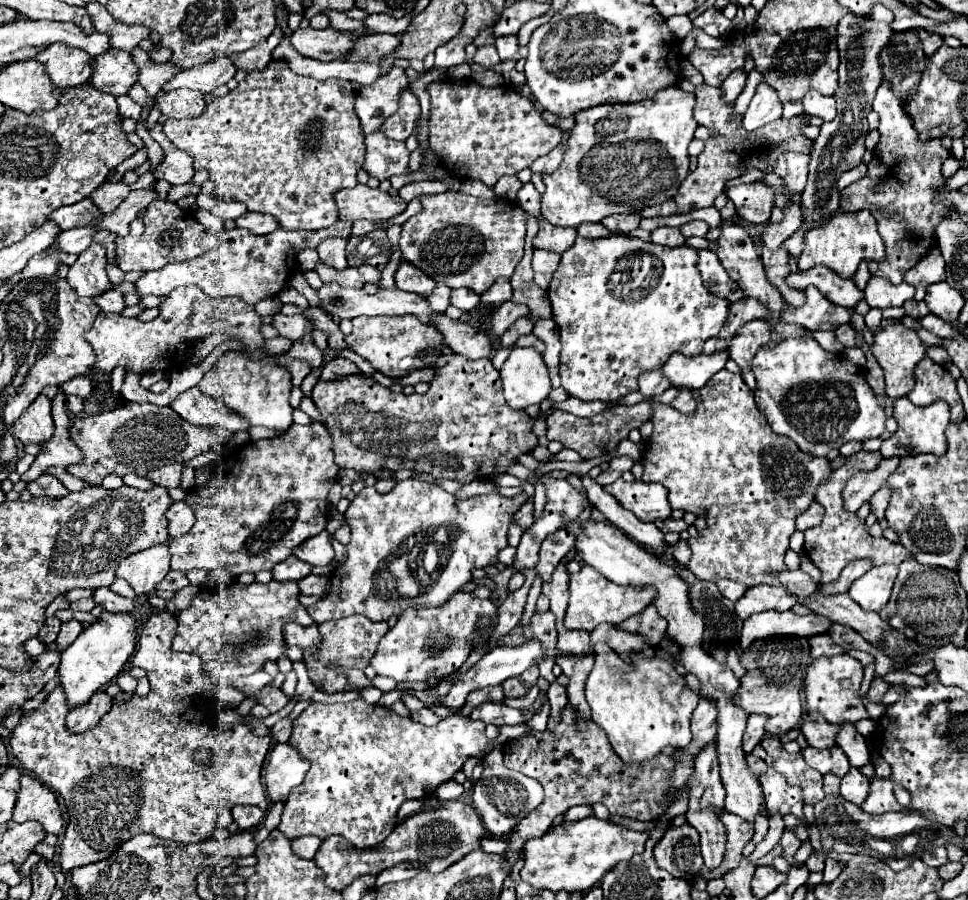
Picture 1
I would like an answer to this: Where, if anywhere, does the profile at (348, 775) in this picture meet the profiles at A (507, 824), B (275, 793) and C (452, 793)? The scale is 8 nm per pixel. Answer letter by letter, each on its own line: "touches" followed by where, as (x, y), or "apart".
A: touches (489, 752)
B: touches (307, 771)
C: touches (441, 784)

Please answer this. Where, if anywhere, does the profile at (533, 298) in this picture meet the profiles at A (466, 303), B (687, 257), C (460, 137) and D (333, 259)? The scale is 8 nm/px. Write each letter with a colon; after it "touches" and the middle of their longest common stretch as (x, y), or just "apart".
A: apart
B: touches (550, 302)
C: apart
D: apart

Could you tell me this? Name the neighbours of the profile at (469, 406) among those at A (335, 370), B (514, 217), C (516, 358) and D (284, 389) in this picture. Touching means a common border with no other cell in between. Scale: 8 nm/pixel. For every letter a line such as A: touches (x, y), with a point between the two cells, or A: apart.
A: touches (339, 377)
B: apart
C: touches (503, 394)
D: apart

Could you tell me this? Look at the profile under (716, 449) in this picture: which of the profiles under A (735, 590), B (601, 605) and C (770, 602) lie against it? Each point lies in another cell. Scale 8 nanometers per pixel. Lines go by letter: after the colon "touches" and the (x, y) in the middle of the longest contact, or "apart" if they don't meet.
A: touches (734, 580)
B: apart
C: touches (765, 584)

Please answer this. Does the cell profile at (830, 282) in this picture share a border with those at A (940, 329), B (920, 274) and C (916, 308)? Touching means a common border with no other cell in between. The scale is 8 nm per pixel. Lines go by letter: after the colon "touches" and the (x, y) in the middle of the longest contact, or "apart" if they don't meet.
A: apart
B: apart
C: apart

